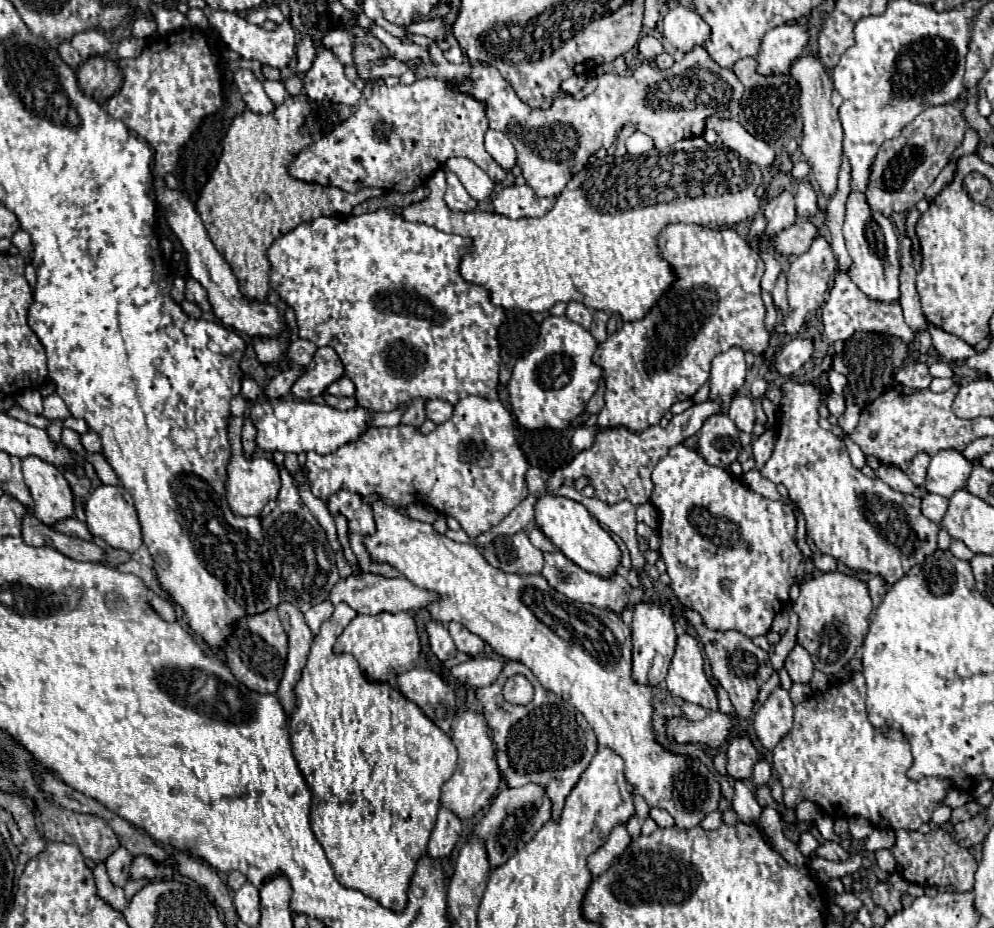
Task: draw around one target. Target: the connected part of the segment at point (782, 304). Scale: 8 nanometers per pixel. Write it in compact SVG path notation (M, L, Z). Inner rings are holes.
M784 274L778 276L778 282L776 282L774 290L772 290L772 300L774 300L774 304L780 308L780 314L786 316L788 300L786 300L786 276L784 276Z

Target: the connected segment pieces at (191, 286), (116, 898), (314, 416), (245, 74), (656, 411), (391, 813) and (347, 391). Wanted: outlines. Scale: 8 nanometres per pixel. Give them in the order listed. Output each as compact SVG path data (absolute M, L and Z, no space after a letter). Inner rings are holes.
M186 278L184 296L186 296L188 302L194 302L202 312L210 312L210 302L208 302L208 298L206 298L206 290L204 290L202 284L198 284L194 278Z
M98 864L94 868L94 880L96 880L96 888L98 888L98 896L112 906L116 912L124 912L126 910L126 900L124 900L124 892L118 886L112 886L108 876L106 876L106 866Z
M279 398L272 401L273 411L270 408L266 408L266 412L262 410L262 406L256 402L250 410L250 420L256 428L256 446L266 450L266 452L294 452L294 454L300 454L300 452L318 452L318 454L330 454L334 450L338 450L342 444L346 442L352 442L356 440L370 424L370 418L372 418L372 412L366 410L366 408L356 408L356 410L346 410L346 412L340 412L328 404L316 404L314 401L304 401L299 399L290 400L289 398Z
M236 70L234 74L234 84L238 86L246 106L256 112L256 114L270 114L274 110L274 104L268 100L264 86L260 80L256 80L256 76L250 70Z
M670 224L658 234L658 250L674 270L674 282L656 306L636 322L626 322L606 342L598 344L594 364L602 368L606 382L604 408L598 414L598 428L626 426L632 432L642 432L656 426L672 404L692 398L708 380L708 368L714 356L730 350L732 346L762 356L768 348L768 330L764 328L764 302L760 298L760 278L764 262L758 252L742 240L736 230L720 228L710 230L696 224Z
M338 604L332 618L322 624L320 634L314 636L314 644L312 644L312 650L308 654L308 664L302 670L302 678L294 688L296 708L294 708L294 714L290 718L290 742L292 742L292 752L294 752L294 758L298 762L298 768L300 768L302 776L312 792L312 804L310 804L312 832L314 832L316 840L320 842L320 846L324 848L324 854L326 854L328 862L332 864L338 882L346 888L354 888L354 890L364 892L366 896L378 900L384 908L388 908L392 912L404 912L404 908L408 904L406 892L410 888L410 880L416 872L418 860L426 854L426 844L428 844L432 828L436 824L436 814L440 808L440 788L456 770L456 748L454 748L452 740L438 726L434 726L414 702L406 700L394 686L390 686L388 682L380 684L380 682L368 680L352 654L334 654L332 652L336 638L342 634L342 630L348 626L348 622L354 616L356 616L356 612L348 604Z
M342 376L342 378L334 380L326 388L326 394L332 394L332 396L352 396L354 394L354 386L352 386L352 382L346 376Z

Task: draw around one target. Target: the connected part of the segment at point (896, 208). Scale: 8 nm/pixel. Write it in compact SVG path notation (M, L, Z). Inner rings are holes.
M952 104L926 108L912 124L908 124L898 138L886 140L870 166L870 184L866 186L866 202L874 212L890 216L892 212L908 212L924 198L926 188L936 180L948 164L950 154L962 144L966 120Z

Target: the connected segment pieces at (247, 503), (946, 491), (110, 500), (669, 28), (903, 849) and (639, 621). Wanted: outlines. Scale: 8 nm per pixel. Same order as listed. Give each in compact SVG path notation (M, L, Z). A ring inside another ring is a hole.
M232 417L227 431L231 445L231 458L228 464L228 482L226 482L226 498L230 508L240 516L260 516L266 502L276 500L280 488L280 468L266 458L250 458L246 460L242 451L241 433L243 417Z
M942 450L932 458L926 484L922 484L920 488L928 494L940 494L944 498L950 498L958 488L964 488L970 470L972 462L968 462L960 452Z
M104 484L98 486L90 494L84 510L86 510L86 524L92 536L98 536L112 548L120 548L130 554L134 554L142 546L142 530L140 530L140 522L136 516L134 500L124 486L104 486Z
M686 6L670 8L664 14L664 38L682 52L704 44L710 36L710 26L698 16L696 10Z
M898 830L892 854L898 862L898 872L920 886L952 886L956 892L970 892L974 884L976 862L966 848L960 848L952 836L944 830L932 830L928 834Z
M650 600L638 604L634 608L632 620L632 680L636 684L660 686L666 678L670 660L676 648L676 632L674 632L674 616L672 606L668 602L660 602L658 606Z

